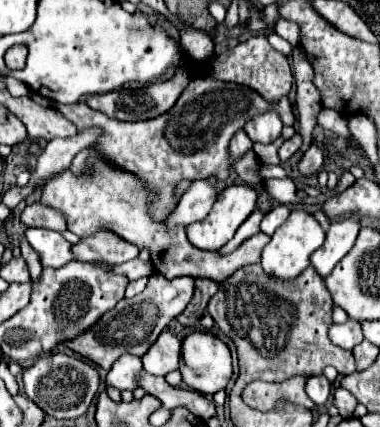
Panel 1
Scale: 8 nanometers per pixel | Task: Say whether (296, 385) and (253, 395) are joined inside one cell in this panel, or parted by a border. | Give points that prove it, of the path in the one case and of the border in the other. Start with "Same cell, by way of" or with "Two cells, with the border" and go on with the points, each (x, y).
Same cell, by way of (262, 399)

